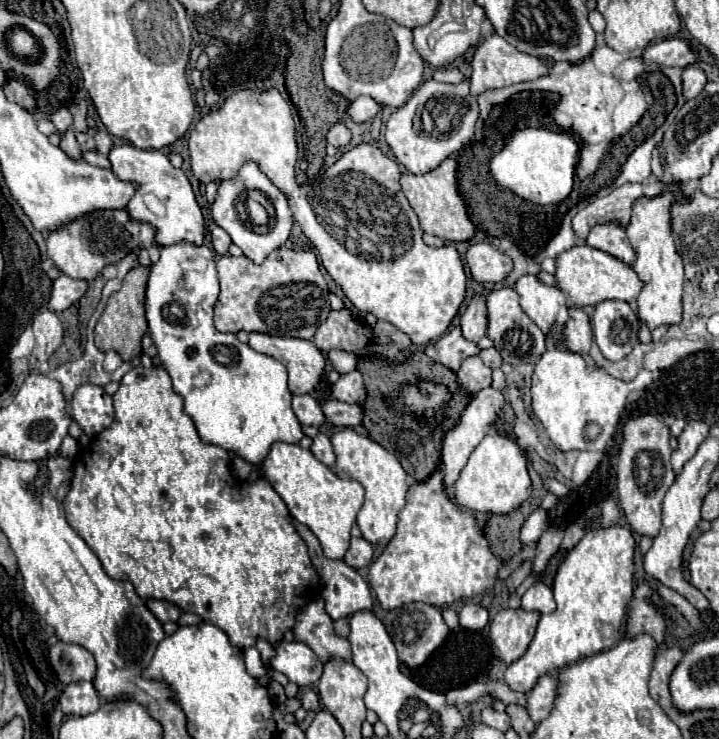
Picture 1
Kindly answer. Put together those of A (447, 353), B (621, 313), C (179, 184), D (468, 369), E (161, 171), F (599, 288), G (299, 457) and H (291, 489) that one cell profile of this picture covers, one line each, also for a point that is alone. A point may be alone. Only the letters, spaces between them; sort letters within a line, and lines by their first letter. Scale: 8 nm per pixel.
A
B
C E
D
F
G H

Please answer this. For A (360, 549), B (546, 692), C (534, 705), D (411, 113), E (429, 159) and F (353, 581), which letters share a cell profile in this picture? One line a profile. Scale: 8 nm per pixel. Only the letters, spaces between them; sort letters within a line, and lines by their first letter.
A
B C
D E
F

